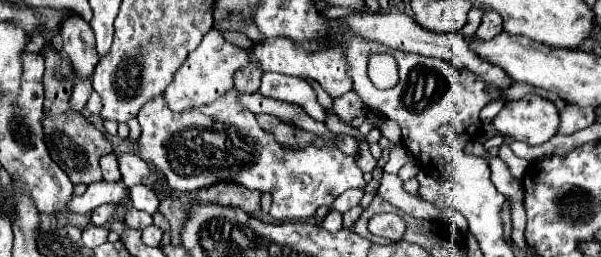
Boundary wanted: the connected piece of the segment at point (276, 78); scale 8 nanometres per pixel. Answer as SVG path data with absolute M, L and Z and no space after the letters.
M263 73L259 92L266 97L275 97L275 99L305 107L305 111L317 121L323 121L325 117L313 87L301 77L287 77L281 73Z

